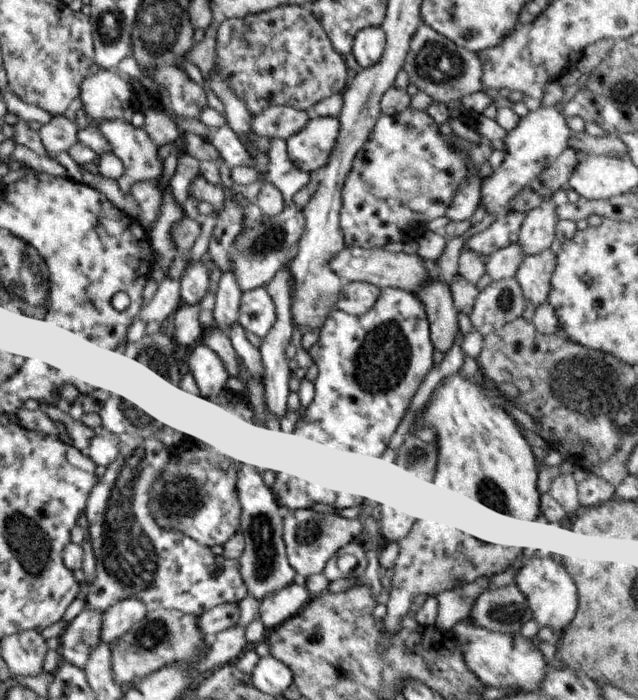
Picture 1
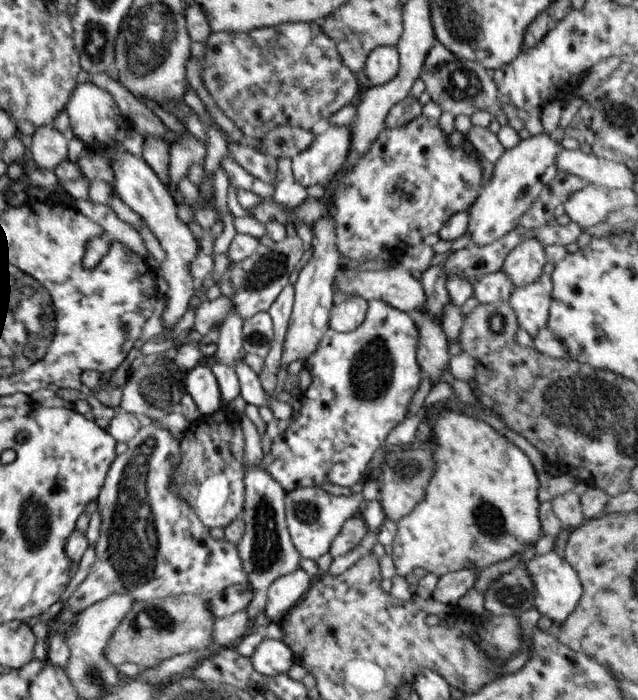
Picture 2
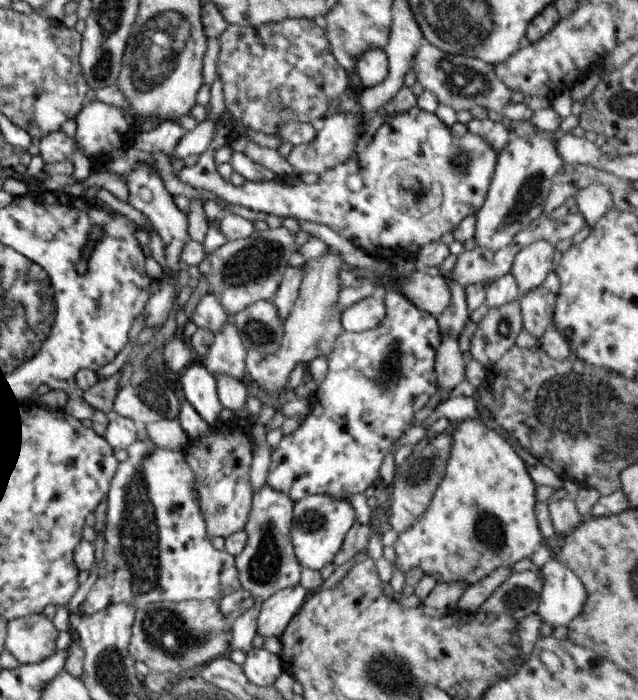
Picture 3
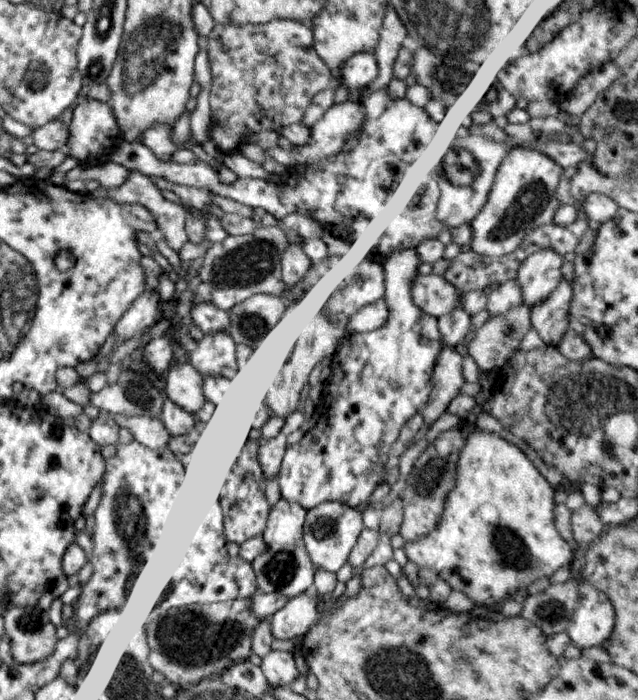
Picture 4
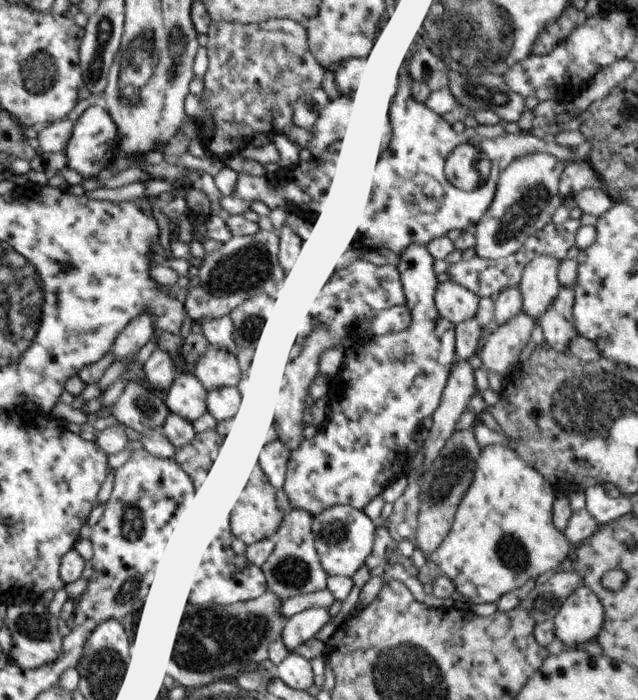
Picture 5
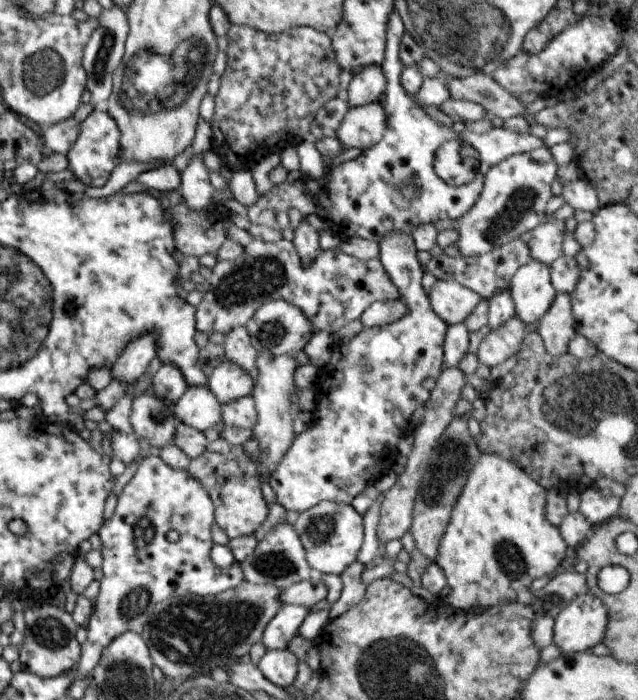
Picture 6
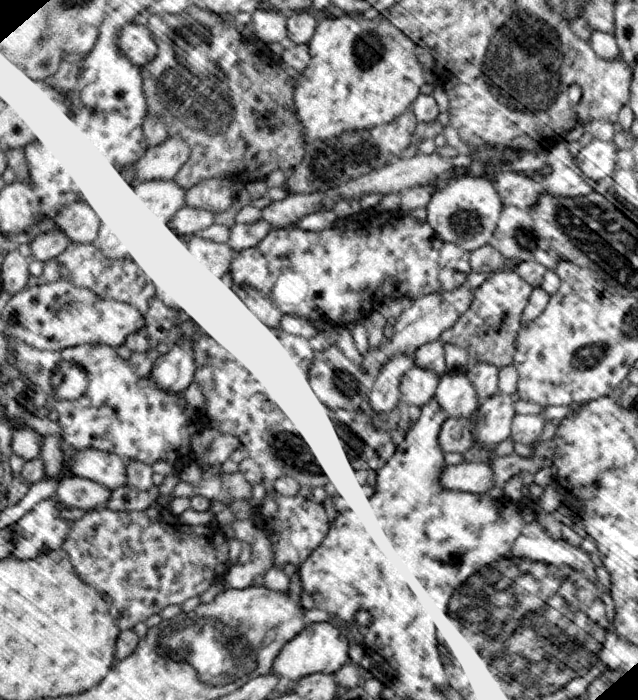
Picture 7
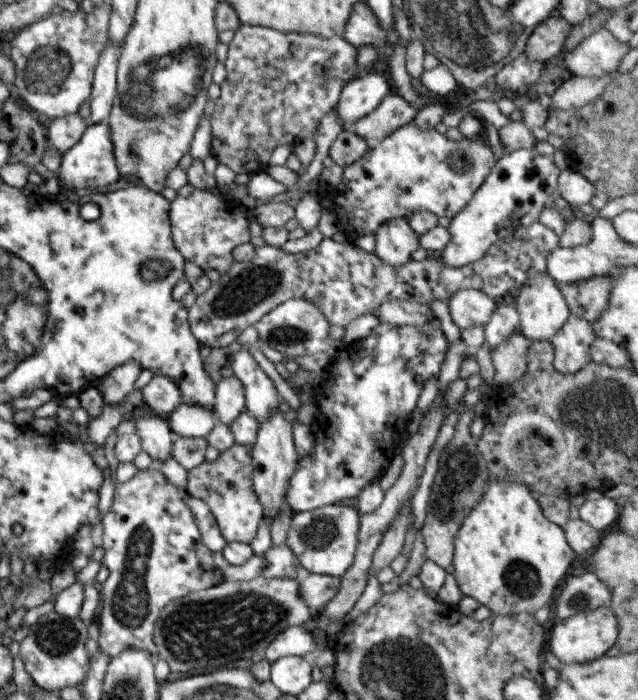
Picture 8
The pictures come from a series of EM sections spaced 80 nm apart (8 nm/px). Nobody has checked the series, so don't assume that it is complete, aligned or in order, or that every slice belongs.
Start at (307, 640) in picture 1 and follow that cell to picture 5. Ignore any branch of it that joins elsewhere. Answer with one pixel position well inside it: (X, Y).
(399, 672)

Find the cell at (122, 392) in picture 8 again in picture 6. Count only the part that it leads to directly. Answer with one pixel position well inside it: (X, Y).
(136, 360)

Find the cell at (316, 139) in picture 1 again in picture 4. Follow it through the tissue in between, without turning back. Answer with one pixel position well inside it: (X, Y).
(345, 121)

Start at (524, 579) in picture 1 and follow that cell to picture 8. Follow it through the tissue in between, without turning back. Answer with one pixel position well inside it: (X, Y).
(588, 635)

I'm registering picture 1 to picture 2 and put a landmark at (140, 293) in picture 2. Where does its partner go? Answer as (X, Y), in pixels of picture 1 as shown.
(139, 264)

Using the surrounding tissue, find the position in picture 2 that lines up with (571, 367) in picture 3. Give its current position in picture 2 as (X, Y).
(578, 369)

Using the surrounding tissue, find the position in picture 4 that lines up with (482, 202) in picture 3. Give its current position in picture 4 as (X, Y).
(483, 204)

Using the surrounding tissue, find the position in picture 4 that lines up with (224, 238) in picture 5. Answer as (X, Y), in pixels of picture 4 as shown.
(227, 237)

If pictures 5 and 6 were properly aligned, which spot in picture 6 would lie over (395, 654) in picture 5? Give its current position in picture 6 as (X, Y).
(383, 649)

